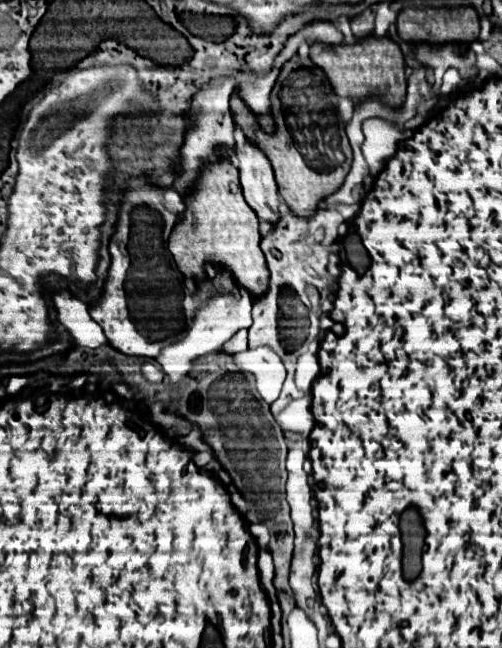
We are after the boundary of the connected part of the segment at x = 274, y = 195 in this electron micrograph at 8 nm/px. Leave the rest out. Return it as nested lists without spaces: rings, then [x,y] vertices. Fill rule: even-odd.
[[[235,127],[233,155],[241,175],[241,189],[245,201],[257,211],[259,221],[271,225],[279,219],[279,189],[275,183],[273,167],[267,155],[257,143],[247,139],[239,127]]]

